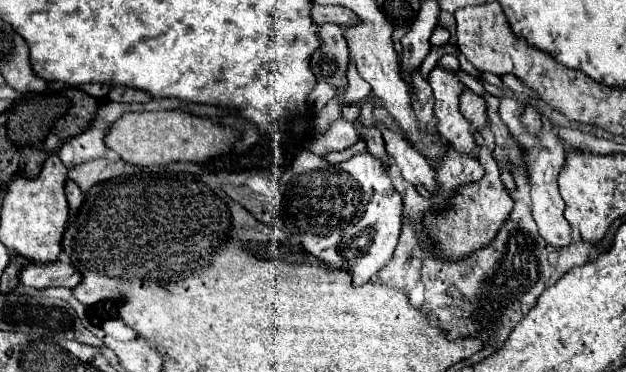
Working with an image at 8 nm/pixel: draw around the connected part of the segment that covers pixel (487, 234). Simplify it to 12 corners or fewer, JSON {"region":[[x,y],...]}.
{"region":[[475,135],[481,181],[425,219],[447,259],[495,239],[513,209],[491,151]]}

